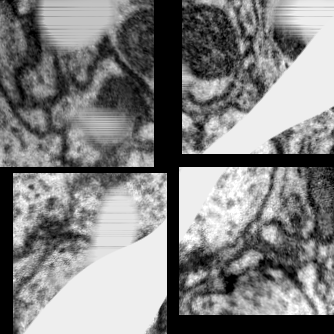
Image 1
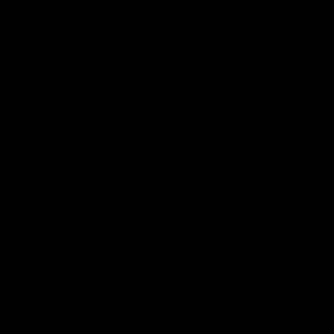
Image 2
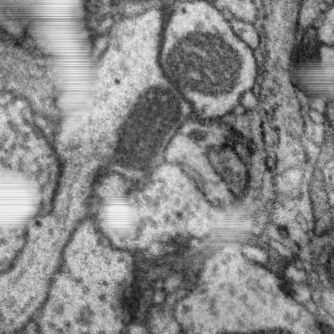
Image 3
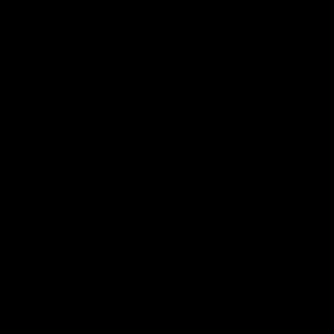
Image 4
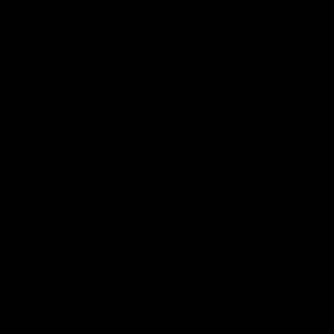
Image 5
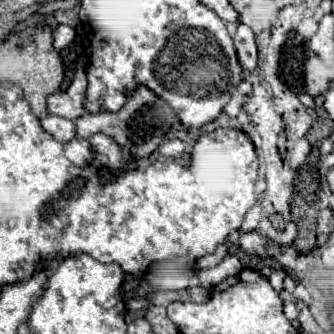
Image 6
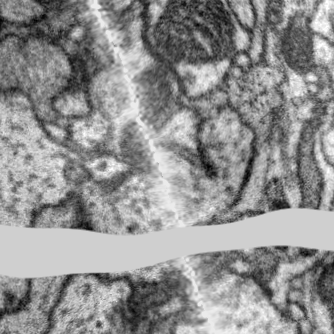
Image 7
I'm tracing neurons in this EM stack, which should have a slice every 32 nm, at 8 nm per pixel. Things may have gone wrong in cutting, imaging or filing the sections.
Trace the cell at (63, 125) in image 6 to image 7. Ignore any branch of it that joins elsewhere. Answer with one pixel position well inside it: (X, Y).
(59, 132)

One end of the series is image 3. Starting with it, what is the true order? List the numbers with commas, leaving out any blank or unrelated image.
3, 7, 1, 6

